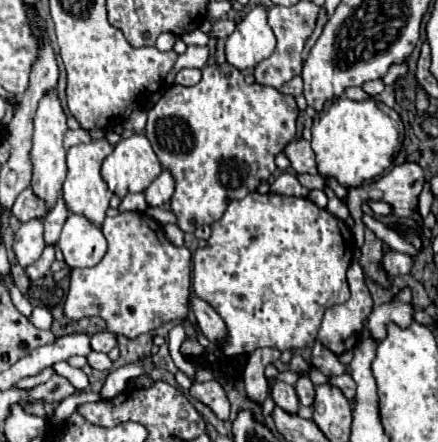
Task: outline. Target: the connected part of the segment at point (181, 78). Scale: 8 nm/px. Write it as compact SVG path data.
M182 69L182 71L176 75L176 83L178 83L178 85L186 85L186 87L200 83L200 79L202 79L200 69Z

